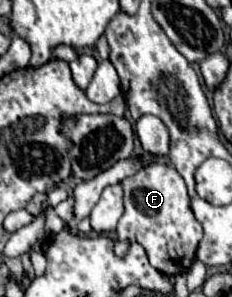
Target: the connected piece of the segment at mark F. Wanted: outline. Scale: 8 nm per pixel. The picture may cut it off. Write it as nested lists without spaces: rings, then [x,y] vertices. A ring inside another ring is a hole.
[[[153,162],[121,182],[125,192],[125,214],[117,224],[115,254],[125,256],[133,242],[139,242],[155,270],[165,276],[185,274],[203,238],[203,228],[189,208],[189,196],[179,172],[165,162]]]

